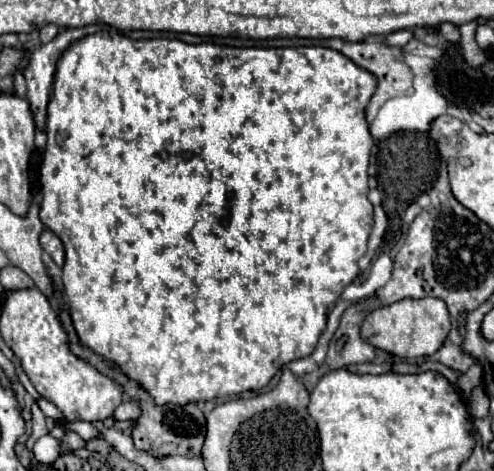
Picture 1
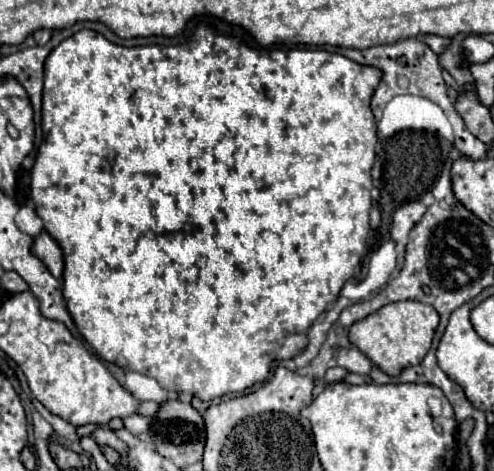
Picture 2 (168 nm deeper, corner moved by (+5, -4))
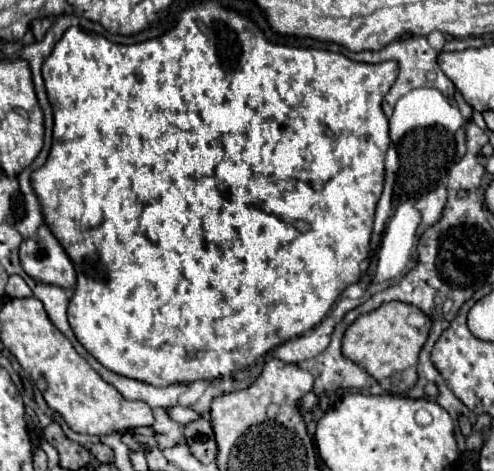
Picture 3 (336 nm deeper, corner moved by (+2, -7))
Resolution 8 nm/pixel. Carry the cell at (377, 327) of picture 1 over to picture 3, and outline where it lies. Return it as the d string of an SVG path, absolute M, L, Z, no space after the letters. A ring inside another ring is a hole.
M387 302L381 304L377 310L361 314L343 336L343 356L359 364L361 368L371 374L385 392L389 394L405 394L417 382L417 356L423 348L427 334L431 330L431 320L419 308L405 304L405 302ZM411 314L419 314L423 320L419 326L409 322Z

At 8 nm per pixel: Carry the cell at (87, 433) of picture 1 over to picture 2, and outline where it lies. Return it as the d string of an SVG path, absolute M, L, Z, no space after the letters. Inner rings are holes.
M98 427L90 437L92 437L98 445L108 445L108 447L116 449L120 455L124 455L124 453L126 453L126 445L124 445L122 441L118 441L118 439L116 439L116 435L112 433L112 429L110 429L110 427Z

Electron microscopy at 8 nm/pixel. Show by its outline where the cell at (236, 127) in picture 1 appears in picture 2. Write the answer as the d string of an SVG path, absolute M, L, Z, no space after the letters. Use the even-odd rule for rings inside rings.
M198 25L196 33L192 35L190 41L182 43L182 45L147 45L139 47L124 47L110 43L104 35L94 33L90 29L82 29L78 33L74 33L72 37L64 39L48 57L44 63L44 95L42 95L42 131L44 131L44 141L38 147L36 153L36 163L32 167L32 199L36 205L36 213L38 217L44 221L44 229L48 231L48 235L60 245L62 253L64 253L64 299L66 299L66 307L76 323L76 329L80 331L80 335L90 343L90 347L98 353L98 357L106 363L114 363L124 371L138 371L142 375L148 375L152 379L156 379L166 391L174 391L174 393L188 393L192 397L198 397L200 401L208 403L216 397L222 397L226 393L238 393L238 391L246 391L256 383L262 383L268 373L270 373L270 365L272 361L282 361L282 359L294 359L296 355L300 355L306 345L308 345L308 329L310 325L316 321L316 317L320 313L326 311L326 307L330 303L334 303L340 295L342 285L354 275L356 265L360 263L360 257L364 255L366 249L366 235L370 229L370 207L372 207L372 197L370 197L370 189L372 189L372 163L374 163L374 147L376 147L376 121L374 115L370 111L370 97L374 93L374 89L378 87L378 81L382 77L382 71L376 67L366 67L366 65L358 65L338 53L328 53L322 49L280 49L280 51L260 51L260 49L252 49L244 43L238 45L238 39L232 37L218 37L218 33L208 27L208 25Z

